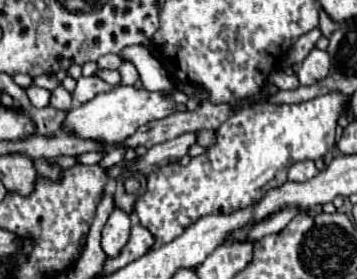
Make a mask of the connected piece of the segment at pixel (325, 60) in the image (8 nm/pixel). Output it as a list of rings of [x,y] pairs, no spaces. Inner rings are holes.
[[[314,48],[306,60],[302,62],[300,70],[298,70],[298,80],[302,86],[312,86],[314,82],[320,82],[322,78],[326,78],[330,70],[330,56],[326,50],[318,50]]]

